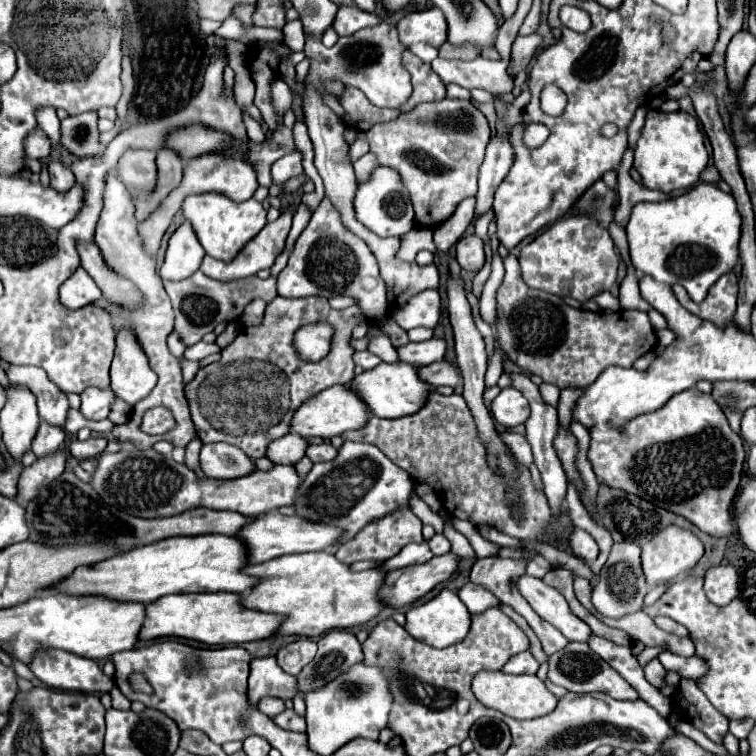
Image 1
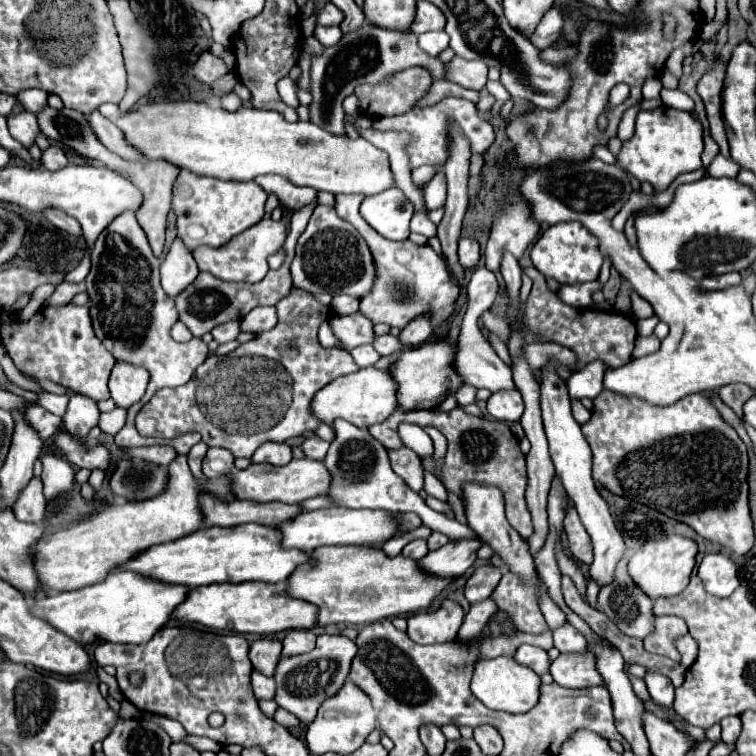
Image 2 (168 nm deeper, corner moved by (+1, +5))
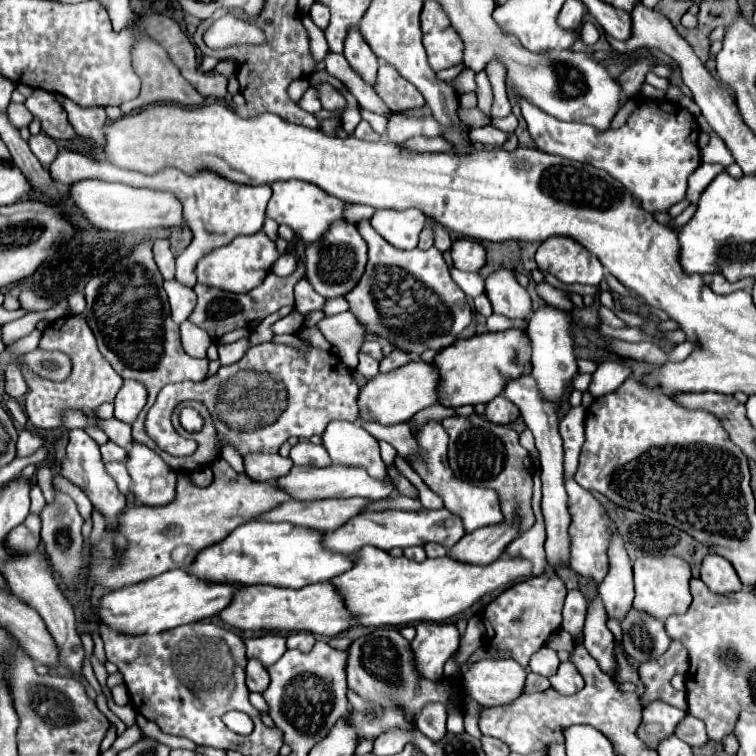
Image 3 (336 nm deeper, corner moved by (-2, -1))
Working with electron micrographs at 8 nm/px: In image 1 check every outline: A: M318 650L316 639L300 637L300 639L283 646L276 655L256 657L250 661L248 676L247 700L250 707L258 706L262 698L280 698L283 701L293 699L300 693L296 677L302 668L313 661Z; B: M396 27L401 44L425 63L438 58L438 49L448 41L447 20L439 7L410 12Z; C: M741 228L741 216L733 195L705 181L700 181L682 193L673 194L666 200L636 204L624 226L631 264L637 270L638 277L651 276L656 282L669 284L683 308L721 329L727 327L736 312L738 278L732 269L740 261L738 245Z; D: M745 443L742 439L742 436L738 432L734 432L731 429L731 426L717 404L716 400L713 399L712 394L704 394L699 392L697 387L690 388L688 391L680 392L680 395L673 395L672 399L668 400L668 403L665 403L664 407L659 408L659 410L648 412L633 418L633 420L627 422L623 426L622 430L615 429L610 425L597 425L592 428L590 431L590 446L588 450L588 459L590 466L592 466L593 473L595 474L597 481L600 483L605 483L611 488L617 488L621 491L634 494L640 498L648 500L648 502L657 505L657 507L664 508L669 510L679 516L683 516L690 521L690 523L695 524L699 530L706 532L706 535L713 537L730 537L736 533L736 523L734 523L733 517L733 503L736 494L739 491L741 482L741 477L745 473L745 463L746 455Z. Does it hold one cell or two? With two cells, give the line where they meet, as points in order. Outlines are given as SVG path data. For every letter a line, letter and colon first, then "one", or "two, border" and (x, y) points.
A: two, border (275, 655), (276, 663), (295, 677)
B: two, border (409, 48), (413, 43), (422, 42), (433, 45), (437, 49)
C: two, border (731, 271), (726, 272), (714, 283), (699, 302), (695, 302), (677, 283), (670, 285)
D: one

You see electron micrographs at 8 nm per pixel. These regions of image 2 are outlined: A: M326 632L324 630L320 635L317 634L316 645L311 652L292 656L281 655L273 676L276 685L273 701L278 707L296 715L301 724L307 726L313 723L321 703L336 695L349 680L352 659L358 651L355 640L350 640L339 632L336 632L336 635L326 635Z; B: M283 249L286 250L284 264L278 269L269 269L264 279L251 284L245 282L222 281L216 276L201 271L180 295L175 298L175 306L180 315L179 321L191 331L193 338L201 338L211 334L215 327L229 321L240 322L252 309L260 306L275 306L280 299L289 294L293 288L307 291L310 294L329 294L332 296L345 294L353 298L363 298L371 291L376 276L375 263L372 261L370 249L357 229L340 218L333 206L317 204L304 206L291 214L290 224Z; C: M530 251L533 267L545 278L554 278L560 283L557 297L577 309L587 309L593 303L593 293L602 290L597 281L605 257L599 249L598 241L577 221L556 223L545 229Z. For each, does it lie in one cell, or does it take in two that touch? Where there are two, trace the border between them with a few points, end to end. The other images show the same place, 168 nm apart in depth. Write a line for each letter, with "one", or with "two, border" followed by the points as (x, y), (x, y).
A: one
B: two, border (314, 206), (305, 228), (297, 238), (294, 256), (290, 264), (293, 287)
C: two, border (596, 280), (578, 283), (560, 285)

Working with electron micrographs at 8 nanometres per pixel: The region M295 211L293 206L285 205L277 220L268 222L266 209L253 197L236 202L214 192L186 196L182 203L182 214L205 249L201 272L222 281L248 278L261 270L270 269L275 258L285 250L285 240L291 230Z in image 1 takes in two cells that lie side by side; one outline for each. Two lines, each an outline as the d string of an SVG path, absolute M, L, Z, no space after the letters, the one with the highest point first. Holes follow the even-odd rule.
M214 192L186 196L182 203L182 212L184 218L192 225L206 255L222 262L232 262L249 240L253 240L268 222L266 209L253 197L236 202Z
M285 205L277 220L267 222L265 227L263 227L263 230L261 230L253 240L249 240L248 244L243 247L241 252L235 256L232 262L222 262L221 260L212 258L212 256L205 255L200 265L201 272L215 280L229 281L248 278L248 276L258 274L261 270L270 269L273 266L273 263L275 263L275 258L285 250L285 240L290 232L289 230L291 230L291 220L295 211L293 206Z

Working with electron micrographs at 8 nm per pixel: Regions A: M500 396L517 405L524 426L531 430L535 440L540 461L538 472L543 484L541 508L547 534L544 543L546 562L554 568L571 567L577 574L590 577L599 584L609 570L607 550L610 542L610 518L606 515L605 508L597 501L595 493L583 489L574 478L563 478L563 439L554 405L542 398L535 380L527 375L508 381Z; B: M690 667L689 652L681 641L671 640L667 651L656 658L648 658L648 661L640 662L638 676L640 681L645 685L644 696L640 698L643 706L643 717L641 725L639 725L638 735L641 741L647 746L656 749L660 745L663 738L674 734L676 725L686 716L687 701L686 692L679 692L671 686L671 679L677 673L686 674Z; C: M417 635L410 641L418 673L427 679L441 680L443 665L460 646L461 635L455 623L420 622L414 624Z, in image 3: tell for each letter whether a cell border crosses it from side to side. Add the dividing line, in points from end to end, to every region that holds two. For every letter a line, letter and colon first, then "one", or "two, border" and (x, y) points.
A: two, border (564, 480), (567, 510), (570, 516), (567, 527), (569, 538), (568, 565)
B: two, border (643, 707), (649, 701), (659, 699), (685, 710)
C: one

